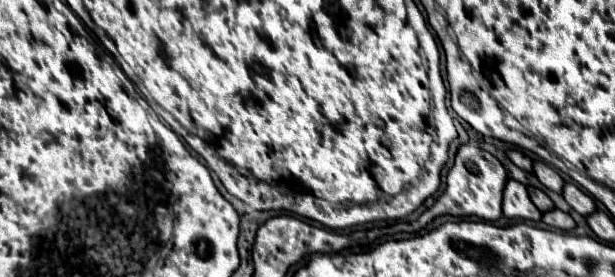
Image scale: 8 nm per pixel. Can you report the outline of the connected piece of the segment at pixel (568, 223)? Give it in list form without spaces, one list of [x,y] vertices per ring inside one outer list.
[[[552,209],[552,211],[544,213],[544,215],[542,215],[542,221],[544,221],[546,225],[550,225],[550,227],[554,227],[554,229],[562,229],[562,231],[572,231],[572,229],[576,227],[574,219],[572,219],[568,213],[560,211],[560,209]]]

